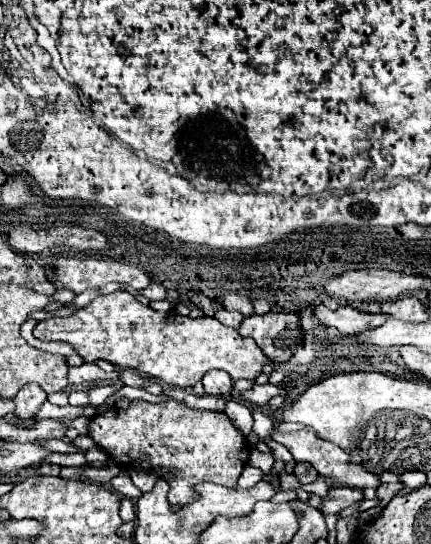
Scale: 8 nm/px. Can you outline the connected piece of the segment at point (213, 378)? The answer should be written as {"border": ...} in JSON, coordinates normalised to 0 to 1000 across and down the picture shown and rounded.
{"border":[[[485,682],[466,704],[480,726],[522,726],[536,719],[536,697],[522,689],[522,682]]]}

